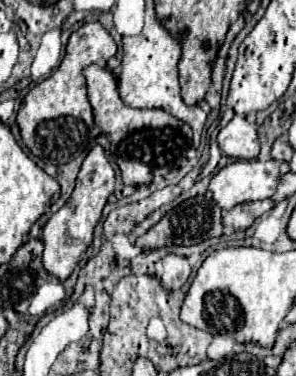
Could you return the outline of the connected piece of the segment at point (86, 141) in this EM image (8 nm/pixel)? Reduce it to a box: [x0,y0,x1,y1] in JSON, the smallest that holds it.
[16,21,116,167]

